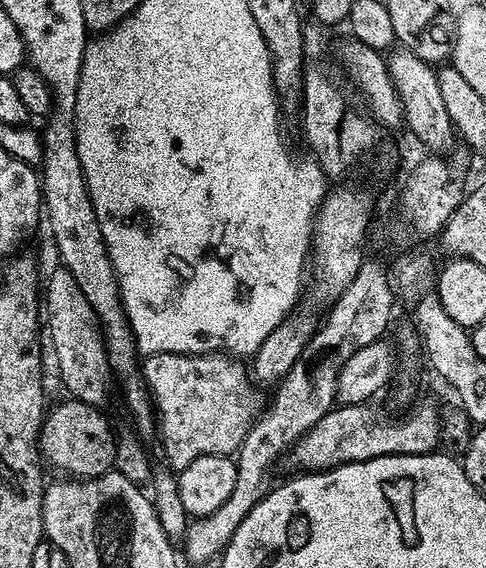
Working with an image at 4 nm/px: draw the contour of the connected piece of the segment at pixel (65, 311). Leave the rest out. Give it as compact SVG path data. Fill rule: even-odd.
M58 264L50 274L50 289L46 292L44 308L47 313L49 311L54 315L50 320L53 340L51 343L56 349L65 389L70 390L69 395L73 399L93 406L101 405L108 390L108 376L110 380L108 359L90 304L86 302L74 276L63 264Z

